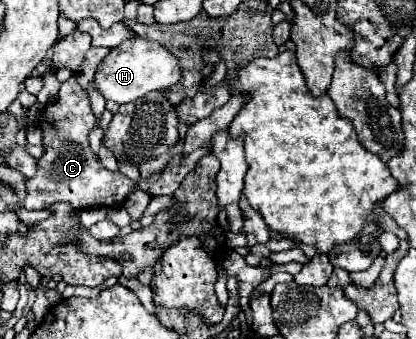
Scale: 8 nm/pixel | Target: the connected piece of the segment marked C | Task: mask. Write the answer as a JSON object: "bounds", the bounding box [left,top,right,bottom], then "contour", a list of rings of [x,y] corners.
{"bounds":[23,76,211,210],"contour":[[[71,76],[67,82],[61,84],[57,100],[43,106],[39,116],[45,152],[39,158],[37,174],[27,180],[27,196],[23,200],[23,206],[27,210],[43,210],[55,202],[71,202],[77,210],[83,210],[87,206],[117,206],[123,204],[133,194],[133,190],[141,190],[151,196],[169,196],[179,188],[191,168],[195,168],[195,164],[211,152],[207,146],[195,148],[189,156],[183,156],[181,164],[167,164],[161,172],[149,174],[147,178],[139,176],[137,180],[131,180],[119,170],[107,170],[97,160],[89,146],[89,132],[95,126],[97,118],[89,108],[89,96],[77,84],[77,76]]]}

